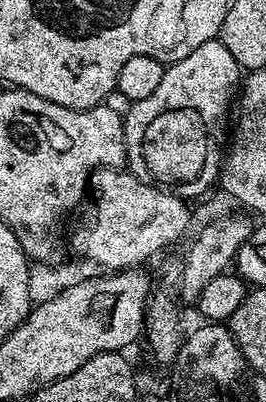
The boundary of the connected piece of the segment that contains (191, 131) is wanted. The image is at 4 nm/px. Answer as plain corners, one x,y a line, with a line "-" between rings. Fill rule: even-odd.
221,41
206,42
201,48
193,48
189,56
170,63
161,76
161,88
146,100
132,102
126,117
125,144
130,173
143,182
158,184
170,190
178,198
192,200
216,185
225,153
225,134
223,138
223,117
227,114
227,101
236,97
241,86
241,68
237,60

